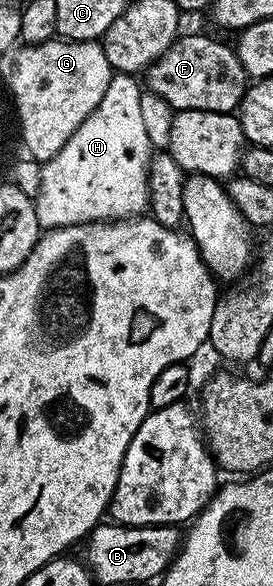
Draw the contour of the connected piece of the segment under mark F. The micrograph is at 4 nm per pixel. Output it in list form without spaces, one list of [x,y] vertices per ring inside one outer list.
[[[193,33],[178,36],[176,42],[169,47],[145,72],[146,88],[166,101],[174,112],[186,111],[187,109],[203,109],[205,112],[223,112],[232,114],[240,108],[242,97],[249,88],[249,78],[239,61],[236,50],[213,37]]]

